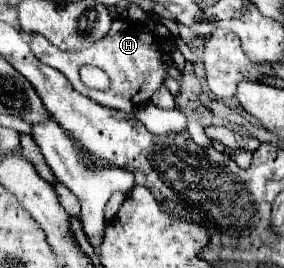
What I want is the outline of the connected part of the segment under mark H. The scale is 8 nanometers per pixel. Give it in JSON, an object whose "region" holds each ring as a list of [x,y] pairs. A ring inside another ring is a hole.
{"region":[[[114,19],[112,29],[106,33],[106,37],[102,37],[94,45],[74,51],[74,53],[58,51],[50,41],[46,41],[46,37],[42,37],[38,33],[28,33],[28,35],[30,35],[30,49],[34,51],[34,57],[38,57],[42,63],[58,69],[60,73],[64,73],[76,91],[80,91],[82,95],[86,95],[92,101],[96,101],[104,107],[110,107],[110,109],[132,113],[134,109],[138,109],[140,105],[150,101],[150,97],[164,85],[166,77],[172,77],[176,81],[184,79],[184,71],[174,61],[168,63],[162,59],[164,49],[160,45],[160,41],[156,41],[156,37],[152,33],[144,31],[140,23],[134,23],[130,19]],[[84,63],[100,67],[110,77],[110,87],[106,93],[96,93],[80,81],[78,69]]]}

